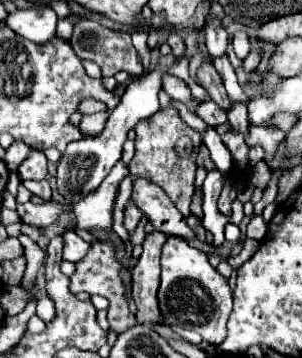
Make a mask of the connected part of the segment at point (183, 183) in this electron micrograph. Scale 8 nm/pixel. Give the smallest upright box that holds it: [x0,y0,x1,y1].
[129,107,201,215]

